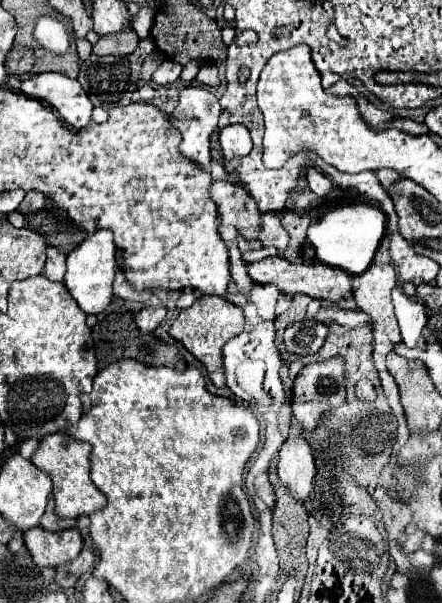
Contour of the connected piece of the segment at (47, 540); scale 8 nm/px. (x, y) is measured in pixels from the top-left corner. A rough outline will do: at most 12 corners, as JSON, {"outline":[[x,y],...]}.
{"outline":[[27,529],[23,541],[41,567],[73,561],[81,551],[77,529]]}

